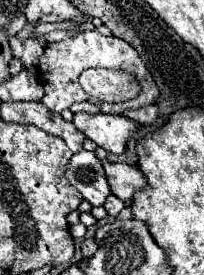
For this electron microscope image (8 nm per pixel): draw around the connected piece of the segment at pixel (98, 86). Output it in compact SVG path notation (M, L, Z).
M92 68L82 72L80 86L100 102L124 102L136 98L140 92L140 84L134 74L108 68Z

